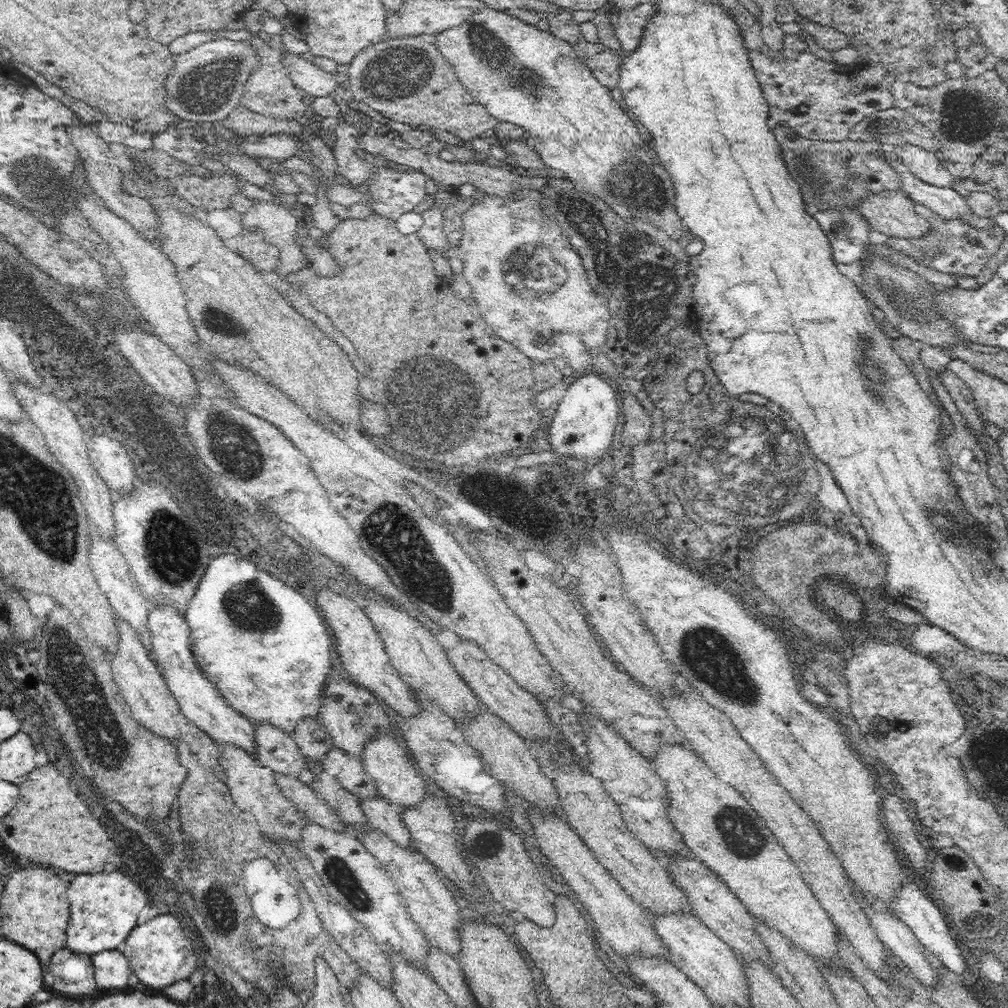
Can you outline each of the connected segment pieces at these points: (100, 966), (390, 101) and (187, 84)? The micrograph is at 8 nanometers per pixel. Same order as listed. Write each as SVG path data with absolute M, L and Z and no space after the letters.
M120 950L98 952L92 956L92 962L98 990L124 988L128 984L128 976L132 970L128 966L128 958Z
M418 35L396 39L387 37L382 42L356 54L346 67L349 77L347 89L349 96L358 102L368 104L376 112L390 120L396 120L402 124L416 124L446 130L465 142L482 136L486 130L494 130L500 122L488 113L488 109L476 101L476 98L460 83L448 59L445 59L434 45L422 43L422 39Z
M220 37L174 57L173 72L166 80L166 105L180 120L224 121L232 110L241 105L244 84L257 70L258 53L246 45L242 52L238 50L232 56L222 56L222 44L228 42L228 38Z

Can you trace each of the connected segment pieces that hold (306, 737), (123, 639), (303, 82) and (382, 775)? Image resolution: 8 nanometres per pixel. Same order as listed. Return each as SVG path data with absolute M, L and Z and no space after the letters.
M304 718L294 728L294 740L299 751L310 761L322 763L332 750L333 738L316 718Z
M116 615L116 629L118 629L119 640L116 644L116 652L106 655L110 660L112 676L116 686L124 699L130 705L132 717L138 724L151 730L156 736L176 741L182 738L182 730L190 728L190 722L182 714L176 697L170 691L168 683L164 681L156 662L148 656L144 645L140 643L136 631L125 621Z
M284 54L284 67L296 88L303 89L312 97L329 96L338 91L335 77L330 72L324 72L310 61L310 57Z
M392 733L374 736L370 742L366 742L361 760L366 777L373 779L379 795L388 802L397 804L400 810L420 804L420 800L424 800L424 796L428 793L428 781L420 771L416 771L416 768L412 765L412 755L406 749L400 747Z

